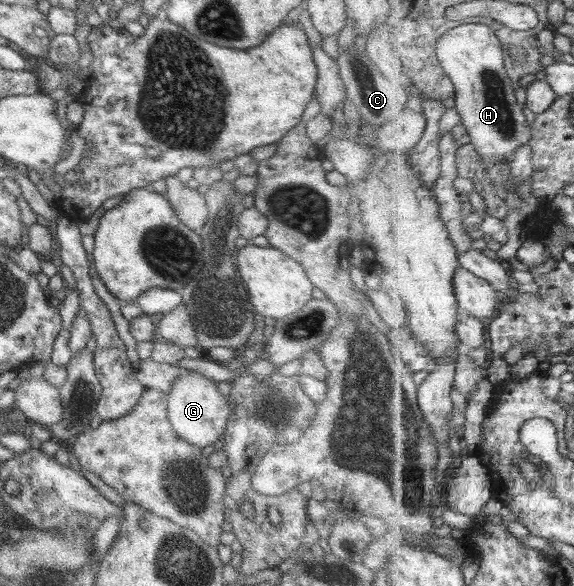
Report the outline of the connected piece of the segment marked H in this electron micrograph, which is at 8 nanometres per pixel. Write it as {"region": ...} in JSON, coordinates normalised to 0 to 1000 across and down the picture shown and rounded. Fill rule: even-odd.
{"region":[[[810,36],[784,48],[761,70],[761,101],[794,148],[794,188],[805,213],[812,215],[845,273],[889,278],[906,249],[929,235],[929,217],[920,210],[909,186],[916,183],[899,172],[892,137],[880,114],[880,80],[855,44]]]}

